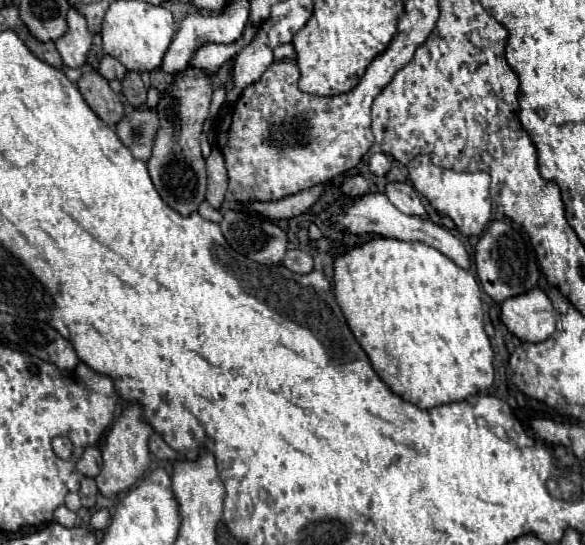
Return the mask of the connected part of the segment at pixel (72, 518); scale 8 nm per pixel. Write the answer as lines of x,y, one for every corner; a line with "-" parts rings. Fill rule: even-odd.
60,506
56,512
54,512
54,520
66,528
72,528
76,524
76,514
72,510
68,510
66,506

